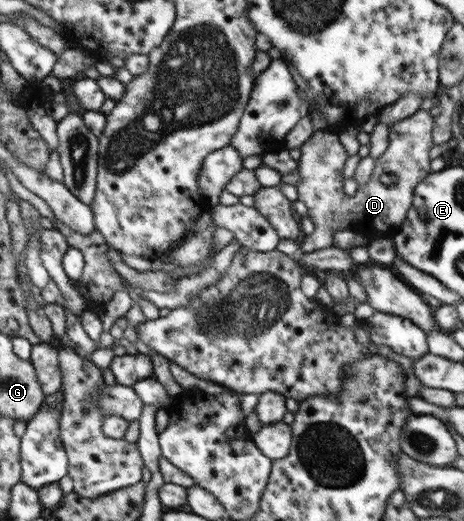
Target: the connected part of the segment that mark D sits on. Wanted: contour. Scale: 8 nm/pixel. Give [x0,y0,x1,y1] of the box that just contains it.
[296,109,436,252]

